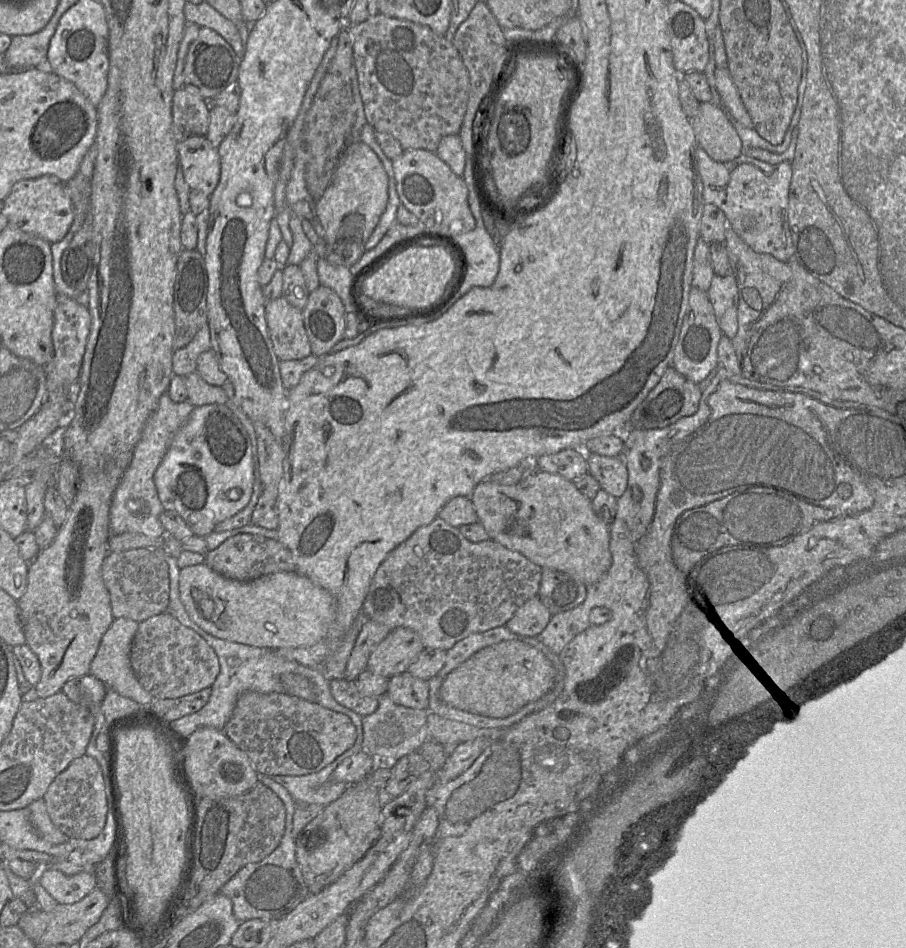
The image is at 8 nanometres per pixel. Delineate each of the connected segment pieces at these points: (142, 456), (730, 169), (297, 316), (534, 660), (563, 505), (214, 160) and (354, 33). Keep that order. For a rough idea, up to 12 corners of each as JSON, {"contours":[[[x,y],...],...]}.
{"contours":[[[168,391],[114,491],[111,535],[165,536],[153,476],[194,406]],[[698,145],[705,203],[754,251],[794,261],[792,165]],[[283,296],[265,316],[279,361],[311,354],[302,310]],[[521,640],[485,647],[440,687],[454,708],[503,718],[556,669]],[[529,465],[470,499],[491,540],[589,585],[610,526],[572,481]],[[205,136],[177,142],[190,189],[210,196],[220,179],[218,148]],[[380,12],[348,26],[367,123],[404,150],[459,134],[452,41]]]}

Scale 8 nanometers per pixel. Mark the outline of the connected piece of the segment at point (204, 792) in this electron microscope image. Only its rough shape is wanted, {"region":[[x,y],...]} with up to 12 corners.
{"region":[[224,733],[188,737],[186,772],[200,799],[239,796],[258,782]]}

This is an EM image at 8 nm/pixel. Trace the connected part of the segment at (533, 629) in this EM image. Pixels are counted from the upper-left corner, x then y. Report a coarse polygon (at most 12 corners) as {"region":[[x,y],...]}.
{"region":[[538,596],[520,606],[505,626],[537,637],[552,614]]}

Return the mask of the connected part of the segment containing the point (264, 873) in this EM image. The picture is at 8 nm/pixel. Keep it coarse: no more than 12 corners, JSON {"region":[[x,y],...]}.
{"region":[[291,828],[220,892],[239,923],[277,920],[309,890]]}

